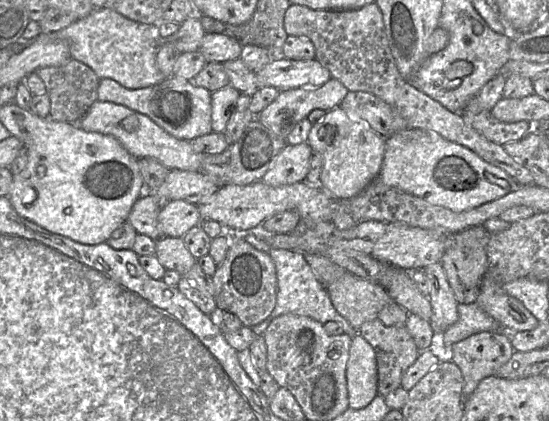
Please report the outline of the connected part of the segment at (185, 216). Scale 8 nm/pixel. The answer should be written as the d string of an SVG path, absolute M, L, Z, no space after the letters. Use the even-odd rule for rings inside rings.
M184 200L163 204L158 215L158 229L163 237L183 237L191 228L200 225L202 217L197 205Z

